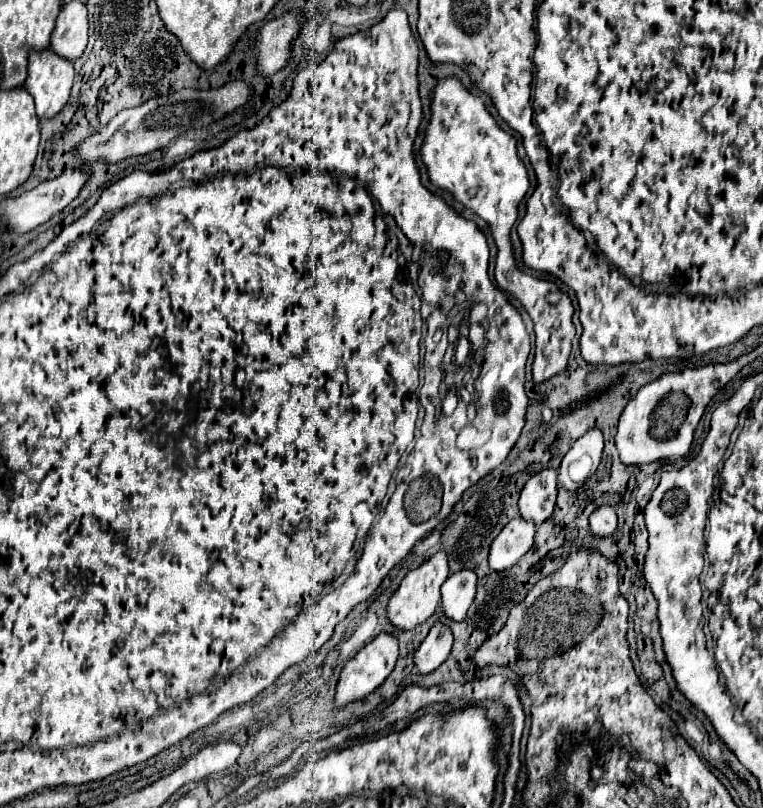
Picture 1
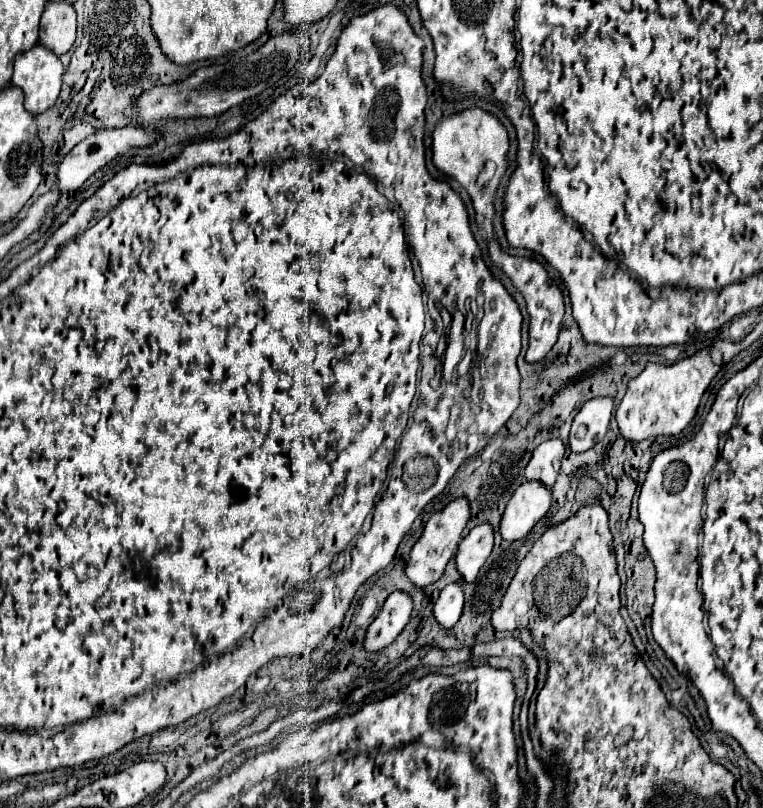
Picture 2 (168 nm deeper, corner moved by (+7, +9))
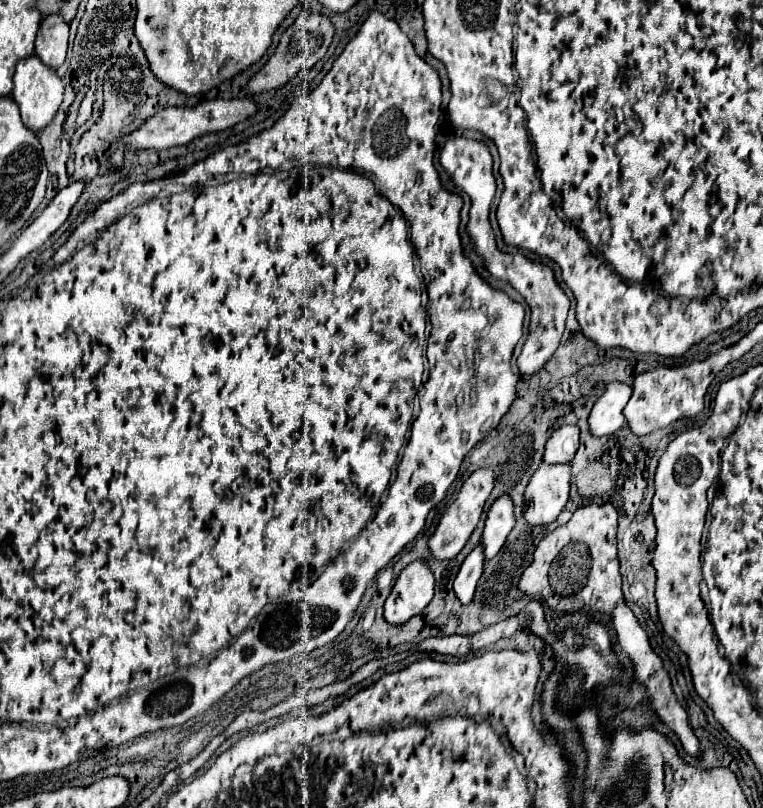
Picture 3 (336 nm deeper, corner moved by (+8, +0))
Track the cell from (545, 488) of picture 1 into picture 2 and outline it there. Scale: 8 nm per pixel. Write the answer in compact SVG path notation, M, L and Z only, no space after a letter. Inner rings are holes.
M551 438L545 440L531 456L527 470L525 470L525 478L529 480L543 480L545 484L555 484L557 476L559 476L559 468L561 468L561 460L565 456L565 442L561 438Z

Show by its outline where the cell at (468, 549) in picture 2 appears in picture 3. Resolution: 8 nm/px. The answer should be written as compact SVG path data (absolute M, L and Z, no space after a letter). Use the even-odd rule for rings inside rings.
M502 495L488 509L484 531L480 537L486 561L490 561L500 551L512 527L514 527L514 507L512 507L512 501L506 495Z

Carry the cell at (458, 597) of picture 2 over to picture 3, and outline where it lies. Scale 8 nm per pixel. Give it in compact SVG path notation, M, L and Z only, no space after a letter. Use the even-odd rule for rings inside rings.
M476 545L476 549L466 557L462 563L456 579L454 579L454 595L462 605L468 605L474 597L476 583L482 575L484 559L482 559L482 545Z

